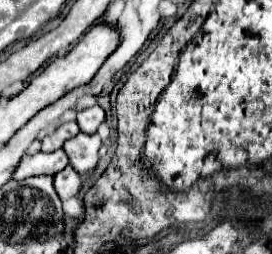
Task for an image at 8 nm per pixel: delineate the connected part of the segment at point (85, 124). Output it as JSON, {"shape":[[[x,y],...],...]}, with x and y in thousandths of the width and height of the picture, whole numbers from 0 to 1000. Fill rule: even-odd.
{"shape":[[[342,413],[342,421],[283,445],[283,484],[290,484],[298,516],[327,524],[327,531],[342,531],[379,476],[386,476],[386,437],[364,413]]]}

